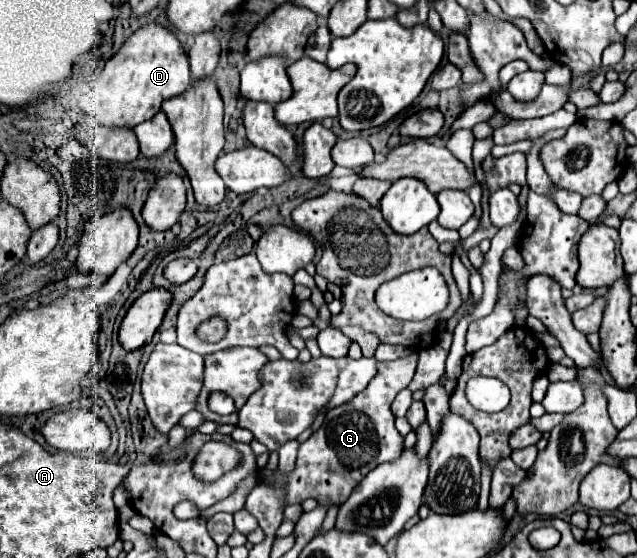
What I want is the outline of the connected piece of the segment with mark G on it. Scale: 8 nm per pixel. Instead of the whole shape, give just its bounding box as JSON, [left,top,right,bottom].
[287,354,417,506]

